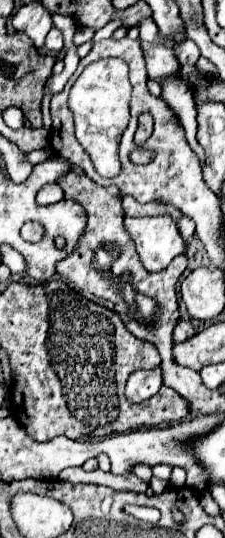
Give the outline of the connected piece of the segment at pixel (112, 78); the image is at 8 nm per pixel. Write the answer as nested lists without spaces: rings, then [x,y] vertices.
[[[119,58],[101,59],[88,65],[70,90],[68,104],[74,112],[76,138],[90,154],[98,174],[104,178],[114,178],[120,172],[118,148],[120,138],[130,120],[129,100],[132,86],[128,71],[127,64]]]

